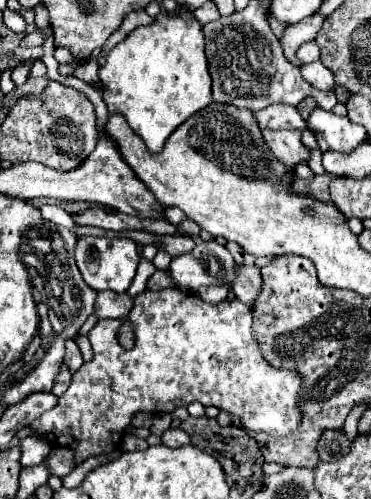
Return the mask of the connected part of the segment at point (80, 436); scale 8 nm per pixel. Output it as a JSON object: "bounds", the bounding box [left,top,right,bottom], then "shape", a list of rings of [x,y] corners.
{"bounds":[32,288,302,464],"shape":[[[168,288],[160,292],[144,290],[134,298],[128,320],[134,330],[134,348],[126,350],[118,342],[118,330],[122,326],[122,320],[100,320],[88,332],[90,344],[94,348],[94,358],[90,362],[84,362],[84,366],[72,376],[72,384],[58,398],[58,406],[32,422],[36,434],[50,444],[72,448],[78,464],[84,462],[88,456],[108,454],[116,450],[120,446],[122,430],[130,424],[136,412],[164,414],[188,406],[190,402],[200,402],[204,406],[216,406],[220,410],[226,410],[238,416],[246,430],[264,432],[272,438],[286,438],[302,428],[302,374],[294,370],[274,368],[262,358],[258,344],[250,334],[250,308],[246,308],[236,298],[212,306],[200,300],[196,294],[186,294],[178,288]]]}

